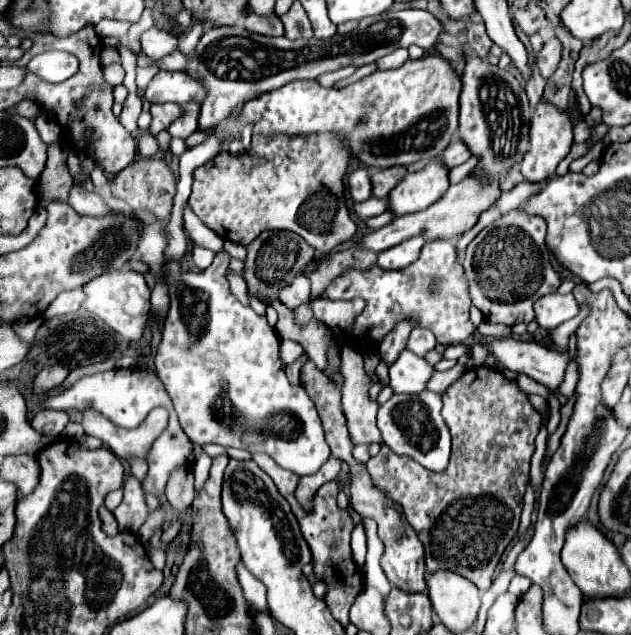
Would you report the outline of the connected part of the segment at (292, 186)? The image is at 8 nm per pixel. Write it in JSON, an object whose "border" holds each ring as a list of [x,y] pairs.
{"border":[[[334,134],[300,138],[254,136],[252,148],[254,156],[250,156],[250,152],[242,156],[222,152],[208,164],[194,170],[190,208],[210,230],[214,230],[224,240],[232,240],[242,246],[248,246],[264,230],[290,230],[300,234],[318,252],[328,252],[354,236],[356,224],[350,220],[344,200],[344,178],[352,156],[344,146],[340,146]]]}

